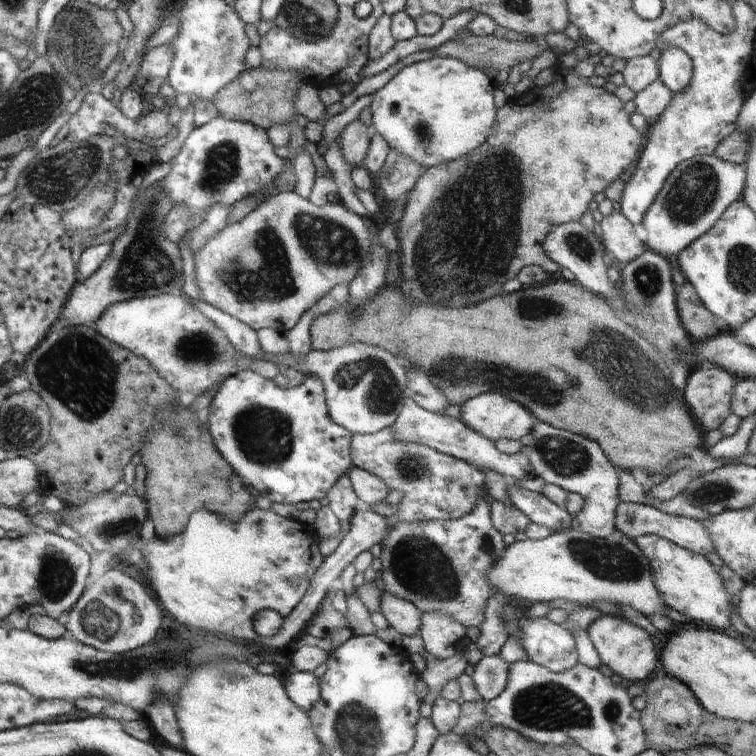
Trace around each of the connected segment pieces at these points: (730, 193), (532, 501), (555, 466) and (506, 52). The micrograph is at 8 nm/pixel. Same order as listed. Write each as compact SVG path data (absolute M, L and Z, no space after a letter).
M716 155L693 156L690 160L683 160L670 172L662 190L644 214L645 248L660 256L676 256L718 222L726 208L741 198L745 184L743 165L716 158Z
M509 485L508 500L530 520L530 523L546 526L551 532L560 532L571 527L570 513L556 506L542 493Z
M535 421L530 433L530 442L526 444L526 456L530 461L532 470L536 476L539 476L544 482L558 485L566 492L578 493L584 498L584 506L580 512L576 513L576 520L580 524L579 529L593 537L601 539L608 538L615 529L616 507L620 504L619 499L619 471L606 456L604 452L598 448L598 444L594 440L586 440L586 436L578 436L578 434L568 430L559 429L546 422Z
M472 33L467 34L464 37L455 36L452 39L444 42L436 48L435 51L436 57L452 57L465 62L467 66L473 66L478 68L478 66L492 66L496 64L496 68L500 70L510 70L510 62L516 66L520 62L526 62L526 60L535 59L537 56L540 56L540 52L543 49L548 48L544 41L540 42L518 42L510 41L508 39L498 39L494 35L486 35L483 37L477 37Z

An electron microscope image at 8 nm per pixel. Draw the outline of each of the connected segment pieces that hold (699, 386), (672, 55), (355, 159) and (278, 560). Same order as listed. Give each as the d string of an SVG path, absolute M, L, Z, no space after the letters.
M720 366L691 369L685 389L682 390L682 398L686 401L694 422L701 427L704 435L711 430L718 430L722 422L730 416L732 394L734 394L734 388L740 380L737 375L724 370Z
M661 44L661 56L657 61L659 79L673 92L680 94L692 80L692 60L682 48Z
M357 119L347 124L340 133L340 148L346 162L354 166L361 166L370 146L371 137L366 124Z
M255 506L236 530L220 528L224 520L230 518L200 509L190 515L180 534L139 542L147 565L144 572L162 608L182 624L196 624L200 630L222 634L220 637L256 641L256 612L274 610L287 617L302 600L325 558L318 550L312 526L299 519L282 518Z

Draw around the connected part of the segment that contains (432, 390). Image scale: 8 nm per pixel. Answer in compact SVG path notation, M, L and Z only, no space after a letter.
M416 368L407 370L407 374L408 388L410 388L408 396L424 410L444 415L444 410L449 406L444 392L426 374L422 374Z

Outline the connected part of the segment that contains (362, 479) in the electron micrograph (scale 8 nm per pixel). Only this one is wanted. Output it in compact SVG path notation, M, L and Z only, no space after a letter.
M354 466L350 468L347 475L362 506L368 507L386 502L390 489L378 476Z

